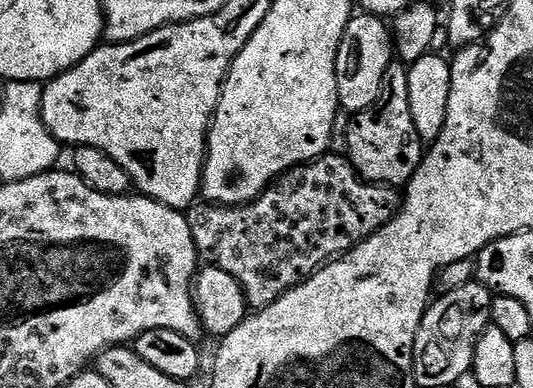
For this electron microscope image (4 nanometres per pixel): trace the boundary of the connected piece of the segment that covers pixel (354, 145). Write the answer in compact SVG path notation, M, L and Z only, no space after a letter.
M392 62L385 70L385 82L377 102L369 110L354 113L347 128L345 155L362 180L371 184L406 185L413 178L425 155L425 141L413 126L413 110L409 110L408 65Z

